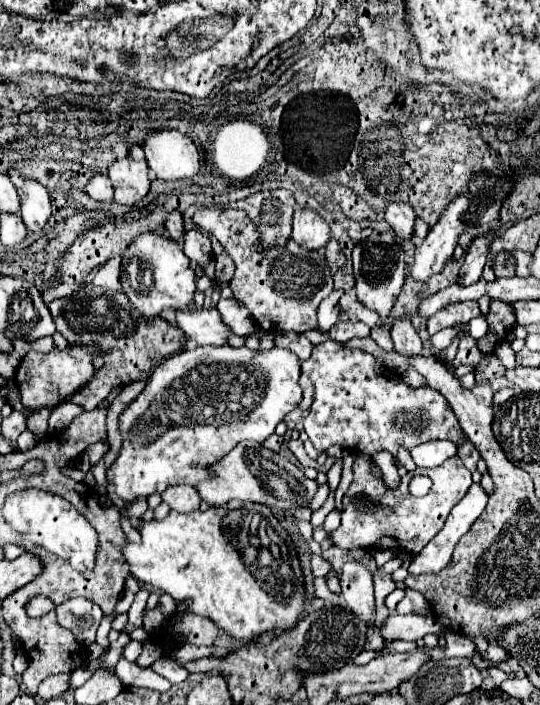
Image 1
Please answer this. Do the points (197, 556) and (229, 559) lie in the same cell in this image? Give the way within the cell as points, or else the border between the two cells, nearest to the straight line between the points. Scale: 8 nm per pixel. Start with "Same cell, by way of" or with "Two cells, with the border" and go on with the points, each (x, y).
Same cell, by way of (213, 559)

